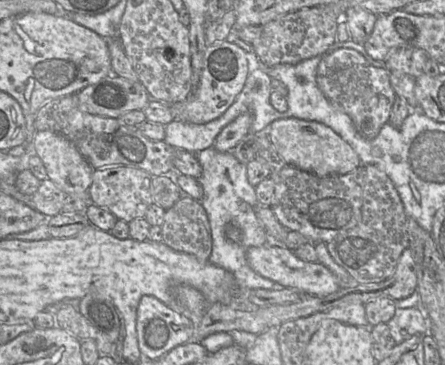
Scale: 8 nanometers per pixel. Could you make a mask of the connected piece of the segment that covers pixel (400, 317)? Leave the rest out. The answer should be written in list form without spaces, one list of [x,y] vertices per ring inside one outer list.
[[[397,308],[393,318],[387,323],[396,344],[413,335],[424,336],[429,333],[429,322],[421,308]]]

